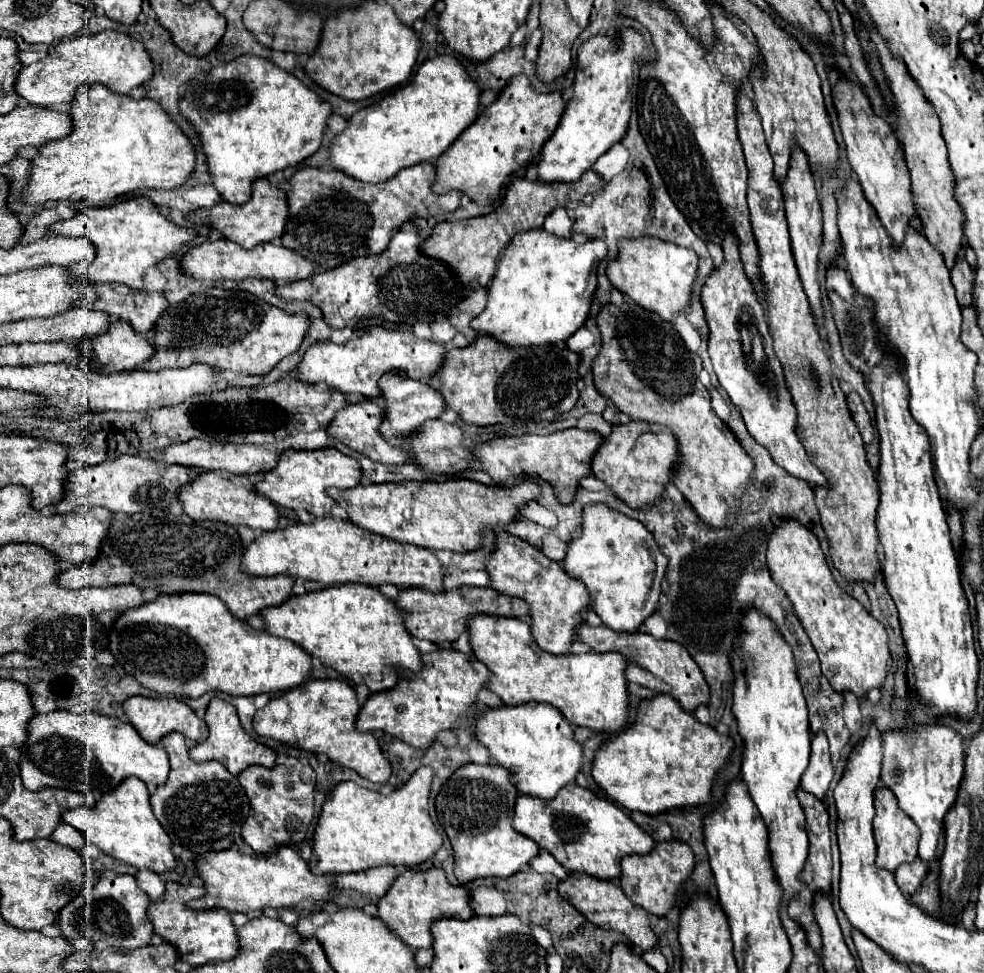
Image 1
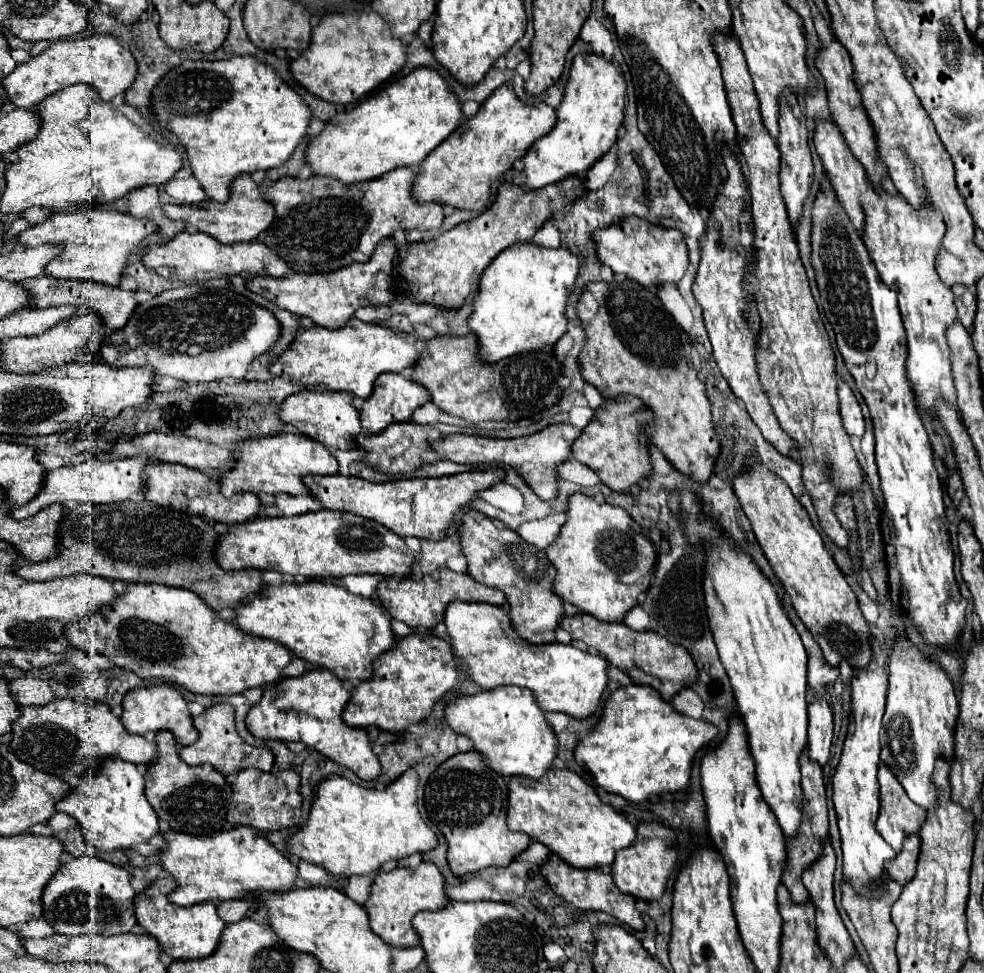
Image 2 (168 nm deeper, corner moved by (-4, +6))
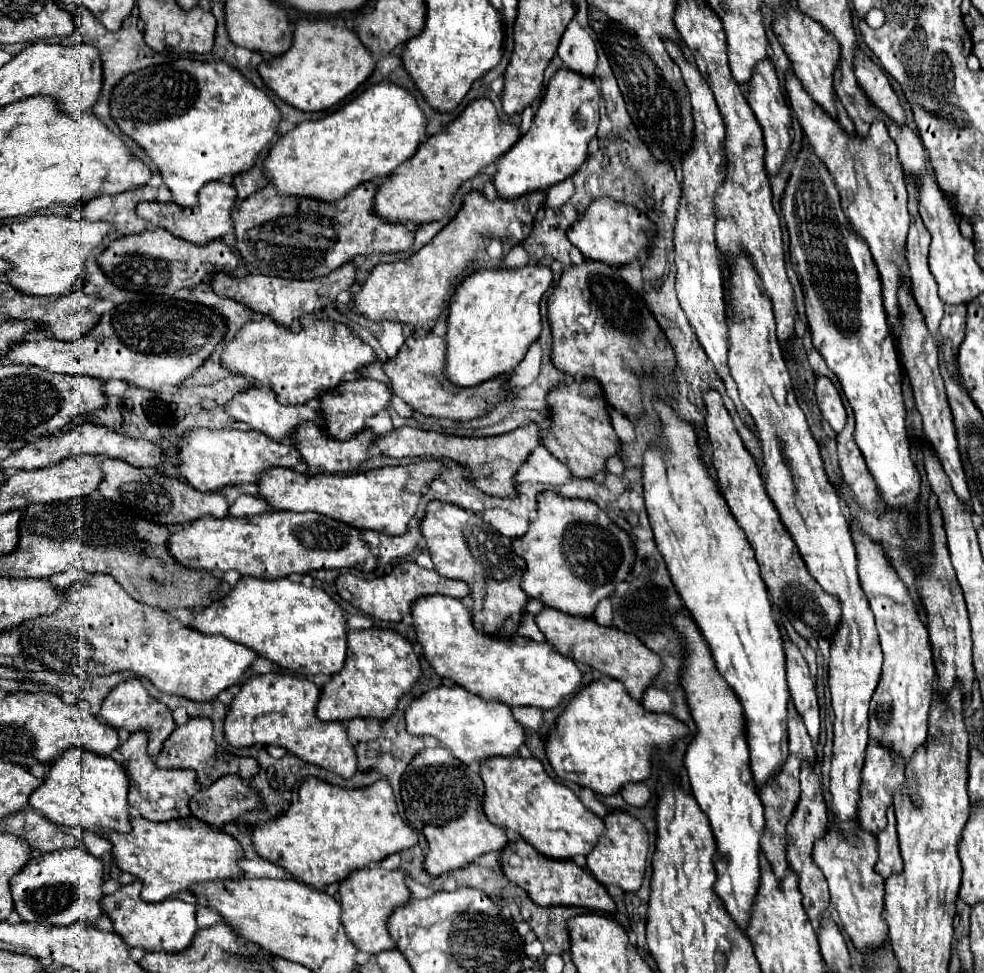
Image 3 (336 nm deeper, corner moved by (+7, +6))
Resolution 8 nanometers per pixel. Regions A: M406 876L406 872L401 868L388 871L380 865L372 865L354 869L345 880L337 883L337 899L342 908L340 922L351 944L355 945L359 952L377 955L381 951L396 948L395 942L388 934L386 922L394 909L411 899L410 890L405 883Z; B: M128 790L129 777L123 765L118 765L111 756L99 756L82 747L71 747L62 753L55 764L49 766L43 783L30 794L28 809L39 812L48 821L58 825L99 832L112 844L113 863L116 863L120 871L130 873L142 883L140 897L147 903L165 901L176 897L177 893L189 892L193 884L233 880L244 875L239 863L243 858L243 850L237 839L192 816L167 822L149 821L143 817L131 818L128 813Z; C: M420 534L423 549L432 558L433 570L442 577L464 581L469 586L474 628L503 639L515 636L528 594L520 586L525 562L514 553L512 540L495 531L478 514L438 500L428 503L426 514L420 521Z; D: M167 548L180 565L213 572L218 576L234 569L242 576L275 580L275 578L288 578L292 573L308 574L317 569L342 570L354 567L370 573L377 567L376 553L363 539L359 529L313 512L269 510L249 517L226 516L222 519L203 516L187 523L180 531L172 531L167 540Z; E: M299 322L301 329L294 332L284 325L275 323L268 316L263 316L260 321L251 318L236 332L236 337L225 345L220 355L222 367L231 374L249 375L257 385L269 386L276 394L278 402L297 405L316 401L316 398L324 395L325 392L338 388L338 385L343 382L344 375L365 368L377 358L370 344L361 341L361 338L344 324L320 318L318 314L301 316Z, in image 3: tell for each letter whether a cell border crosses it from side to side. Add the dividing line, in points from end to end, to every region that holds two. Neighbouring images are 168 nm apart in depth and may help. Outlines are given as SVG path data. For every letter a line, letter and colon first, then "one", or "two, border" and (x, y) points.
A: one
B: two, border (131, 818), (130, 829), (127, 832), (110, 830), (99, 832)
C: one
D: one
E: one

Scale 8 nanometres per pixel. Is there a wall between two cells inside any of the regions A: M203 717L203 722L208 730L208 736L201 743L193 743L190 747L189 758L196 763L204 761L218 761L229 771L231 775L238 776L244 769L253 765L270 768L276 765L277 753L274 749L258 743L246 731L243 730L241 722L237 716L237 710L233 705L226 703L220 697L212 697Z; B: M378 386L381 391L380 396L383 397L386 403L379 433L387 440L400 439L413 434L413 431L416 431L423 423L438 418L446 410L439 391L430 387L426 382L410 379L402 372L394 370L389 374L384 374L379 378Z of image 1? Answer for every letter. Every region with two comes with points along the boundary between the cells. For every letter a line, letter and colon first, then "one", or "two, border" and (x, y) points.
A: one
B: one

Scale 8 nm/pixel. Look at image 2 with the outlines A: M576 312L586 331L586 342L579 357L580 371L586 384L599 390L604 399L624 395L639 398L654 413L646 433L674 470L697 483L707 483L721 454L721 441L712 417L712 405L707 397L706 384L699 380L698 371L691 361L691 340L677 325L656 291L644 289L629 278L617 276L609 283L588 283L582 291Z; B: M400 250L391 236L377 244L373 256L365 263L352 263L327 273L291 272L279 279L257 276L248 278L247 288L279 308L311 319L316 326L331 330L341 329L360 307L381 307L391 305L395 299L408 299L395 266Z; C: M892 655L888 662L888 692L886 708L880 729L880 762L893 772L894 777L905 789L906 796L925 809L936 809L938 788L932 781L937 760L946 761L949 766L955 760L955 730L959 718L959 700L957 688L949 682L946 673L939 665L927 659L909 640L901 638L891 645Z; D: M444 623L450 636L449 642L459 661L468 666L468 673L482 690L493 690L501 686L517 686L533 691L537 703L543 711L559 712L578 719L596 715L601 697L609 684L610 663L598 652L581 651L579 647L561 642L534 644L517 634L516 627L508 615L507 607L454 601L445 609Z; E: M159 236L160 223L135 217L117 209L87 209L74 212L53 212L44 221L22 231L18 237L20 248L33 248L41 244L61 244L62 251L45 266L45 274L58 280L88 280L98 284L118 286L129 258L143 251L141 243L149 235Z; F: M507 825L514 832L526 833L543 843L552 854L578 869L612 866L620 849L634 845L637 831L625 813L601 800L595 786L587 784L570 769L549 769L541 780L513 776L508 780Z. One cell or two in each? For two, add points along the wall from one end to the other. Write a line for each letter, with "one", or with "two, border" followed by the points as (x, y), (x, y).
A: one
B: one
C: one
D: one
E: one
F: one

